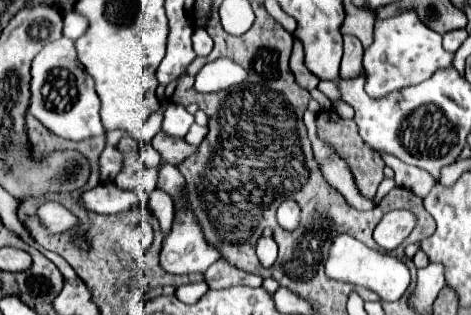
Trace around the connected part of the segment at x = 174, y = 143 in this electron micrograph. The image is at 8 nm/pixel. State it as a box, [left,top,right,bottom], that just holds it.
[154,131,198,167]

